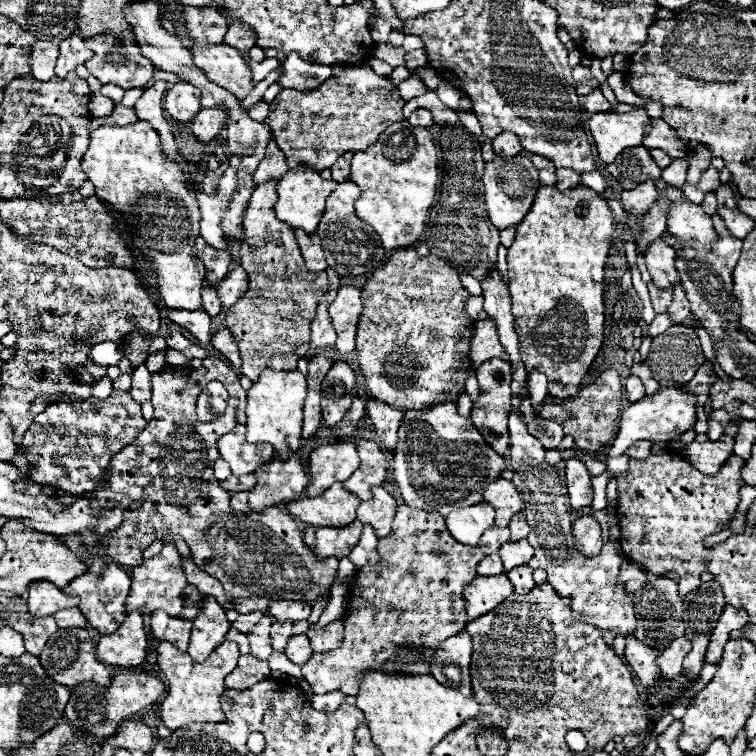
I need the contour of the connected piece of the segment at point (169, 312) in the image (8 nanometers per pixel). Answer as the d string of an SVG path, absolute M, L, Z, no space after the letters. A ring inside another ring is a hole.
M166 309L166 317L190 331L202 345L208 345L212 339L212 329L210 329L210 315L204 309L196 311L182 311L182 309Z

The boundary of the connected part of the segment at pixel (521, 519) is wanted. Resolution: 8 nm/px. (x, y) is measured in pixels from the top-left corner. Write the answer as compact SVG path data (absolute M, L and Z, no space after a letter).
M518 513L518 515L510 521L508 529L510 529L510 533L512 533L510 541L520 541L520 539L526 539L526 537L528 537L528 533L530 533L530 525L526 523L524 513Z

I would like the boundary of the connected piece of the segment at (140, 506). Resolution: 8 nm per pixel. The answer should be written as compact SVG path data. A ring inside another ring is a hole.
M206 357L204 367L200 369L166 366L160 373L152 375L152 405L152 419L148 421L144 431L134 439L134 443L124 447L124 451L120 451L120 455L112 459L104 475L104 485L100 489L84 493L92 499L92 515L98 517L102 511L106 511L108 507L102 507L104 503L118 503L124 511L124 521L118 525L118 529L106 535L100 535L92 529L80 531L78 535L82 537L82 545L88 547L90 553L112 557L118 565L134 567L142 563L142 551L148 545L152 545L156 539L164 539L166 535L174 533L186 541L194 563L204 573L212 575L222 583L228 601L236 601L240 597L264 597L304 601L314 605L318 597L328 597L332 583L336 581L338 559L324 559L324 563L312 559L312 551L308 551L308 547L302 541L300 525L280 507L268 507L264 515L234 511L228 503L228 491L224 491L214 477L212 465L220 457L220 453L216 451L216 439L220 439L220 435L228 433L238 423L246 423L246 391L240 385L238 371L232 371L230 365L226 367L218 357ZM208 381L222 381L228 389L230 403L220 419L212 423L200 423L196 417L196 399Z

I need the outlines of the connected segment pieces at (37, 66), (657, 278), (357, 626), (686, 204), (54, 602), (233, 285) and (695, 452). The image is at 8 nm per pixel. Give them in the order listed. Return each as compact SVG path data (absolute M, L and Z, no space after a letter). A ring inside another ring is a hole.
M36 41L30 51L30 75L38 81L50 81L54 77L54 66L58 57L58 45L52 41Z
M656 239L648 245L644 259L652 275L652 283L658 289L674 289L680 283L680 275L674 267L674 251L672 247L664 245L662 239Z
M400 505L392 531L388 537L378 541L380 561L376 565L366 565L356 571L354 581L348 589L348 607L344 615L346 637L340 649L328 653L314 653L310 661L302 667L302 675L310 683L314 693L330 693L340 691L344 695L356 695L360 679L368 671L380 673L430 673L428 659L434 655L436 647L456 635L456 631L464 629L468 623L464 611L464 587L468 581L476 577L476 565L484 557L480 547L464 547L452 541L444 517L438 513L426 513L420 509L412 509L408 505Z
M656 179L654 185L658 191L658 199L666 197L670 203L666 209L666 231L670 235L676 235L678 239L696 239L700 243L716 241L712 219L704 213L700 205L688 201L680 189L668 185L664 179Z
M34 581L28 587L28 611L36 617L54 615L60 609L76 607L78 599L64 595L62 589L58 589L50 581Z
M236 265L230 269L230 273L222 281L210 287L216 289L222 301L222 307L232 307L232 303L236 303L236 299L240 299L240 295L244 293L244 287L248 287L248 275L240 265Z
M706 433L696 435L696 439L684 451L684 457L704 475L714 475L720 469L720 463L732 455L734 441L730 437L722 437L718 441L710 441Z

